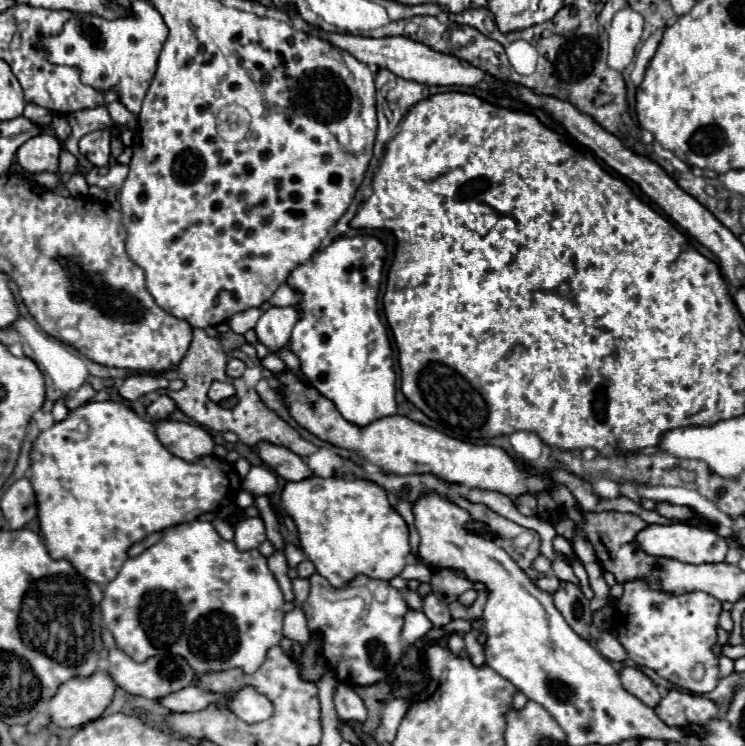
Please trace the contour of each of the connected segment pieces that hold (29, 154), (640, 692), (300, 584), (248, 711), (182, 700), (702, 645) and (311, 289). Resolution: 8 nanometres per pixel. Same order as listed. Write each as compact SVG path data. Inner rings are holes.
M54 134L34 136L34 140L28 140L16 152L16 160L30 174L58 172L58 156L60 142L54 138Z
M624 666L624 668L620 670L620 676L622 676L624 688L626 688L630 694L634 694L636 698L640 698L646 706L654 708L654 706L660 702L660 694L658 694L656 684L654 684L644 672L640 672L638 668Z
M296 578L292 580L292 588L294 588L294 594L296 594L296 604L300 606L306 598L308 598L308 592L310 592L310 582L304 580L304 578Z
M246 686L242 688L240 692L232 694L232 700L230 700L230 710L242 718L244 722L248 724L256 724L256 722L262 722L262 720L268 720L272 716L272 702L258 694L254 688Z
M186 686L178 692L172 692L170 696L164 696L164 698L158 698L158 702L168 708L170 712L198 712L202 708L206 708L208 704L214 704L214 702L220 702L222 698L218 694L212 694L212 692L206 692L198 686Z
M638 578L624 584L624 594L614 604L614 632L618 642L626 648L628 658L638 666L652 668L658 676L682 690L706 694L712 692L720 680L718 654L714 654L720 612L722 602L706 592L670 594L652 588L646 578ZM654 604L660 604L660 608L654 608ZM698 662L704 664L706 670L702 680L692 678L692 668Z
M340 236L334 238L326 248L314 252L308 262L294 268L286 280L288 286L302 294L302 302L296 304L296 308L300 310L300 318L286 348L300 358L300 372L304 374L304 378L326 398L330 398L346 420L358 426L366 426L378 418L396 414L396 374L392 368L392 346L378 314L378 288L384 258L386 246L376 236Z

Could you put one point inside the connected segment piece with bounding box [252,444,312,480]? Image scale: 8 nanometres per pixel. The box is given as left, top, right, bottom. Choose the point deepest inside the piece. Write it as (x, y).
(280, 460)

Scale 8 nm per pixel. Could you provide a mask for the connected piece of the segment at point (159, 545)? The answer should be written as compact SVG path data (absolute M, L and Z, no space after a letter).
M194 520L194 522L182 522L170 530L166 530L162 534L162 538L146 548L142 554L128 558L124 562L124 566L120 568L118 576L104 588L104 600L100 604L102 608L102 616L104 616L104 626L112 632L116 646L126 652L132 660L136 662L144 662L150 656L162 654L162 652L172 652L172 654L180 654L188 660L188 664L194 668L196 674L204 674L204 672L220 672L220 670L228 670L228 668L242 668L246 674L252 674L260 668L260 664L266 658L266 652L280 644L282 640L282 622L284 622L284 596L282 590L274 578L274 574L268 568L266 558L258 552L258 550L248 550L248 552L240 552L236 548L234 542L226 542L224 538L220 538L220 534L216 532L216 528L210 522L202 522L202 520Z

